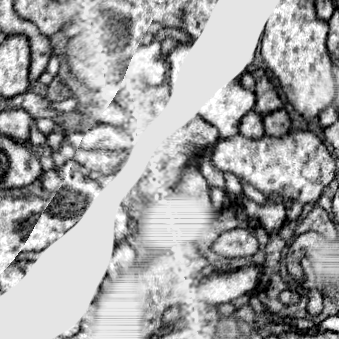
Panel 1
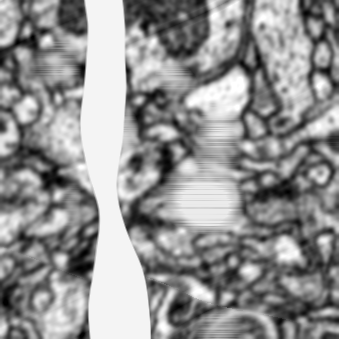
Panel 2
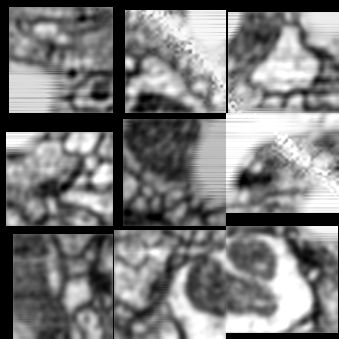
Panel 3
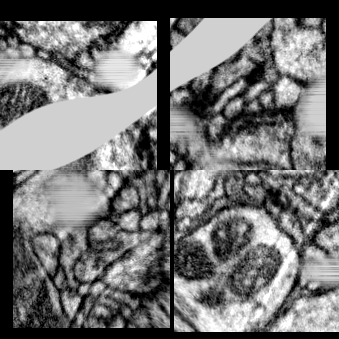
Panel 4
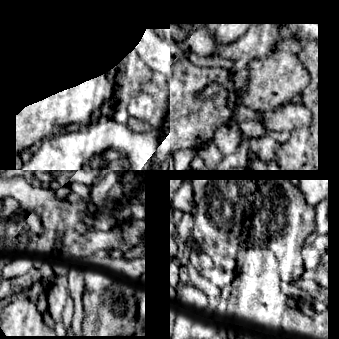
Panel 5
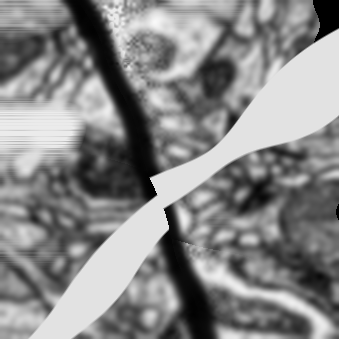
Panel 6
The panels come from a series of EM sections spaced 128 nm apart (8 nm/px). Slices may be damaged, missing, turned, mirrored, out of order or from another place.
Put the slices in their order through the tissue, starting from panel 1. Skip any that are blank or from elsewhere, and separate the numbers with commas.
1, 2, 4, 3, 5, 6

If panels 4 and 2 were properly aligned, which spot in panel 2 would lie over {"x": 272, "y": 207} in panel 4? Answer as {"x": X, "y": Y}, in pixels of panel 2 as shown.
{"x": 238, "y": 283}

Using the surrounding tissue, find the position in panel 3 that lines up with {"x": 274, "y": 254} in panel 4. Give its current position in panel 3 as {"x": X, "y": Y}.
{"x": 272, "y": 293}

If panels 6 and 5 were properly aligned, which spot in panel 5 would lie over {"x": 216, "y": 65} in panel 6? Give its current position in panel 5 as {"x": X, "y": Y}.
{"x": 125, "y": 310}

